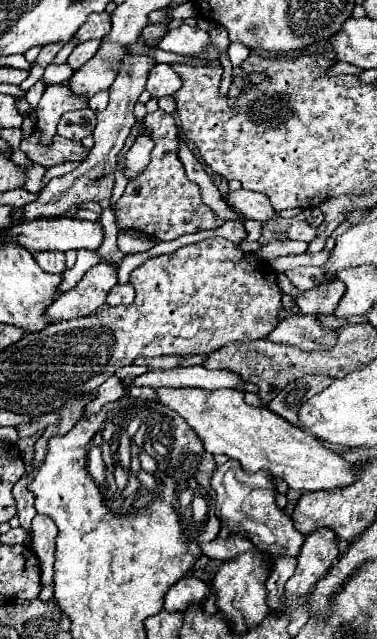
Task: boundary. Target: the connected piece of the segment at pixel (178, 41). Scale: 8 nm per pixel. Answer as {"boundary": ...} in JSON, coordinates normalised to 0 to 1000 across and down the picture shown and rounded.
{"boundary":[[[496,38],[459,44],[422,69],[427,78],[469,81],[485,88],[533,88],[554,72],[560,72],[554,50],[523,41],[496,41]]]}

